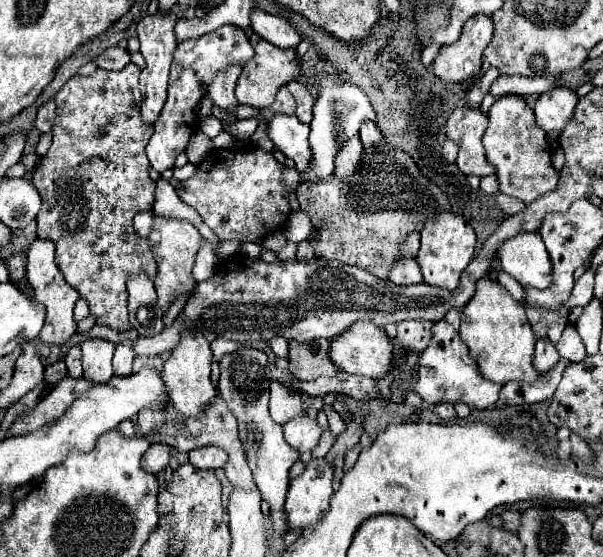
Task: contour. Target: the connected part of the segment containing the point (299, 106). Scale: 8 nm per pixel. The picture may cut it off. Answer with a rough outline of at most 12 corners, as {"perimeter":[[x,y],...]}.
{"perimeter":[[298,81],[286,83],[296,99],[296,117],[302,123],[312,121],[310,91]]}

